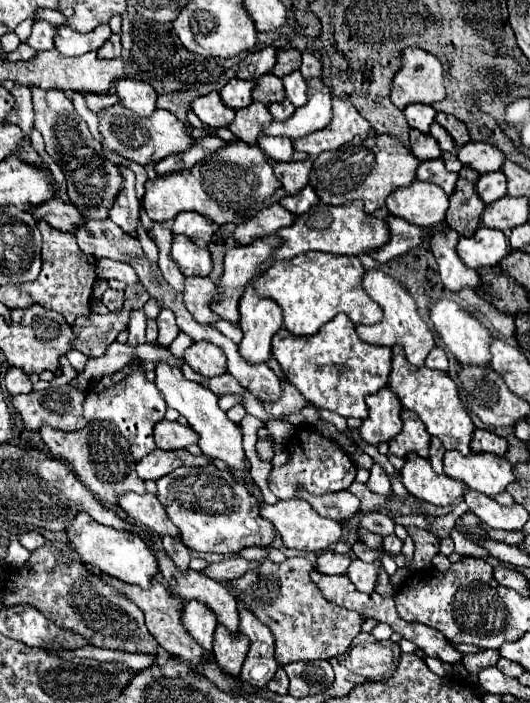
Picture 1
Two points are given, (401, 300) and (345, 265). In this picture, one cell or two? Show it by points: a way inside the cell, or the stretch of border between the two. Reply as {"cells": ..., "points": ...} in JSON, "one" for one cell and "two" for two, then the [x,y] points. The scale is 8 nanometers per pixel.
{"cells":"two","points":[[355,326],[377,324],[383,318],[383,310],[380,308],[380,305],[376,304],[362,288],[365,272]]}

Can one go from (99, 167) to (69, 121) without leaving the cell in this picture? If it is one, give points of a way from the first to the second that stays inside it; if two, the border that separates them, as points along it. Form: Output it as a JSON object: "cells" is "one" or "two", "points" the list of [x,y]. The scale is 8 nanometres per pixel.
{"cells":"one","points":[[79,151]]}

